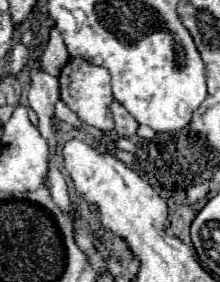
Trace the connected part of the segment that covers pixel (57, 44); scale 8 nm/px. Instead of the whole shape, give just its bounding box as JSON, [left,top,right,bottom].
[42,28,68,76]

